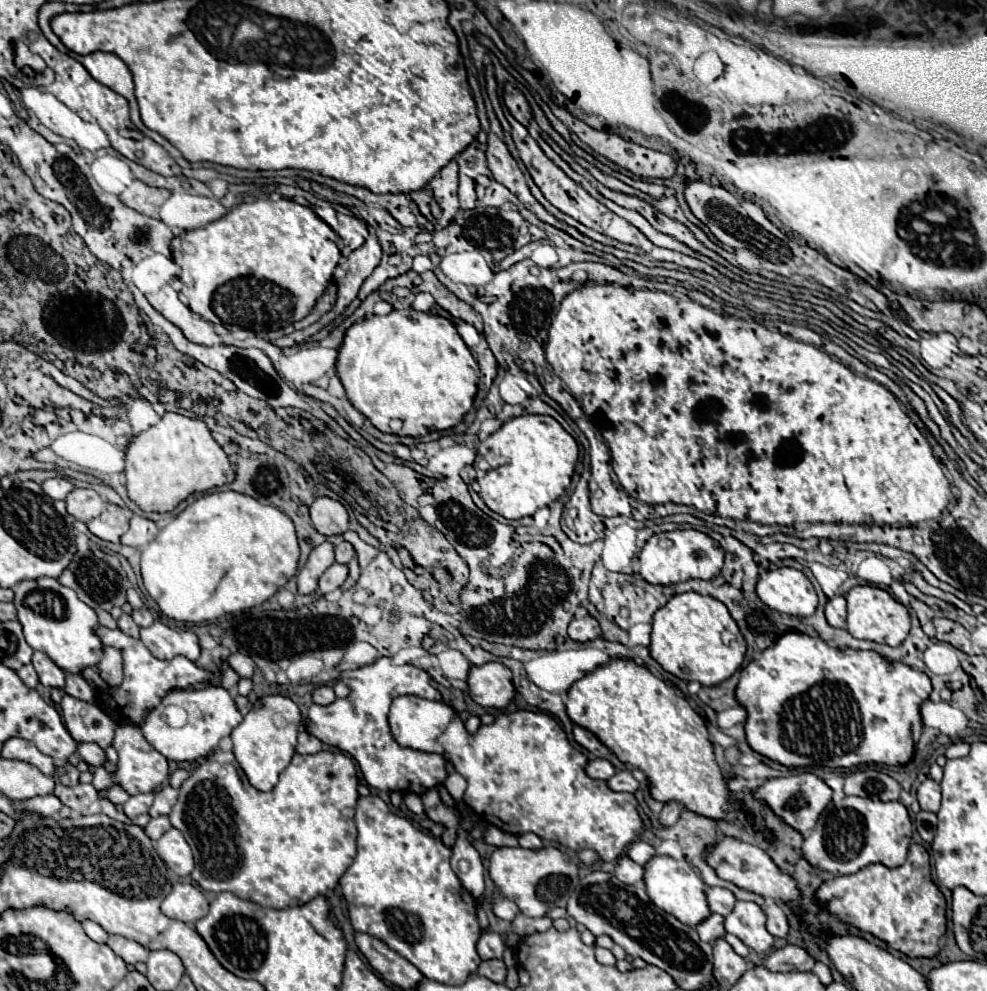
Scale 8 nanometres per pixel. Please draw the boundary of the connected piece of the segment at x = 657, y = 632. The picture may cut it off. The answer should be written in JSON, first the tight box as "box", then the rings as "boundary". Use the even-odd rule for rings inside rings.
{"box":[649,592,747,686],"boundary":[[[685,592],[675,594],[665,606],[655,612],[649,652],[673,676],[685,682],[699,682],[701,686],[717,686],[741,668],[747,644],[723,602],[711,596],[701,596],[697,592]],[[723,630],[729,630],[737,636],[737,642],[733,646],[723,644]]]}

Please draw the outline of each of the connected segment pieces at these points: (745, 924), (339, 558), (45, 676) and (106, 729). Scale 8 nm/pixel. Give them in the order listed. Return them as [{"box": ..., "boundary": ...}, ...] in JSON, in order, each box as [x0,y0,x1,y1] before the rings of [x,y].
[{"box":[725,900,773,954],"boundary":[[[737,900],[733,912],[725,918],[725,930],[759,954],[769,952],[773,946],[773,936],[765,928],[765,914],[755,902]]]},{"box":[335,542,355,564],"boundary":[[[341,542],[339,546],[335,546],[335,562],[347,564],[353,556],[355,556],[355,550],[353,550],[353,546],[349,542]]]},{"box":[33,652,65,688],"boundary":[[[33,652],[33,666],[39,674],[39,680],[45,686],[51,686],[51,688],[63,688],[65,686],[63,670],[57,668],[57,664],[53,664],[53,660],[49,660],[49,656],[45,656],[45,652]]]},{"box":[61,694,117,750],"boundary":[[[65,694],[61,702],[61,710],[63,710],[65,726],[75,742],[79,744],[93,742],[99,744],[103,750],[113,744],[117,724],[97,704],[89,704]]]}]

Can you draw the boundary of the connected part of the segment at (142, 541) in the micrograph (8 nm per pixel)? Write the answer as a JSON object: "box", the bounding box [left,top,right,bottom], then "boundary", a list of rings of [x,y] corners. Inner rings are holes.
{"box":[121,516,159,548],"boundary":[[[133,516],[129,530],[121,536],[121,542],[125,546],[141,548],[141,546],[149,544],[149,540],[153,540],[153,536],[157,536],[157,532],[159,532],[159,528],[153,520],[143,518],[143,516]]]}

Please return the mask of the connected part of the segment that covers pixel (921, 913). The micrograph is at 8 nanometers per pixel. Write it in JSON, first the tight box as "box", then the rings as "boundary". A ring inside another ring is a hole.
{"box":[817,844,945,958],"boundary":[[[911,844],[903,866],[885,868],[883,864],[869,864],[857,874],[823,882],[817,898],[843,922],[875,934],[909,958],[929,958],[939,952],[939,940],[945,934],[945,898],[931,880],[929,854],[921,844]]]}

